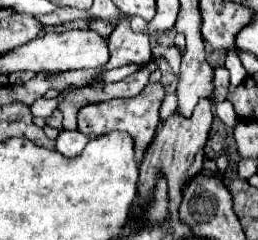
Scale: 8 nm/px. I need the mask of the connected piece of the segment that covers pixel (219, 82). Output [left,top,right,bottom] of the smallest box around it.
[212,67,230,88]

